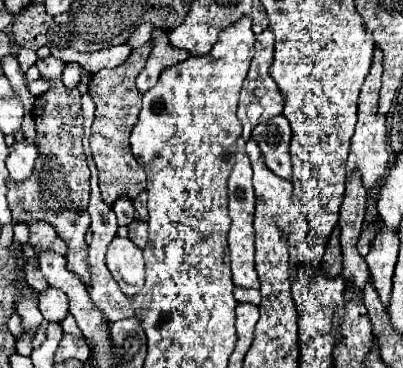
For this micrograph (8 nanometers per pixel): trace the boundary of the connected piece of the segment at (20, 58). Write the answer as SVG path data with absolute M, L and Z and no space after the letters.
M20 48L20 52L18 52L16 58L24 74L26 74L27 70L38 60L36 52L32 52L32 50L28 50L28 48Z

